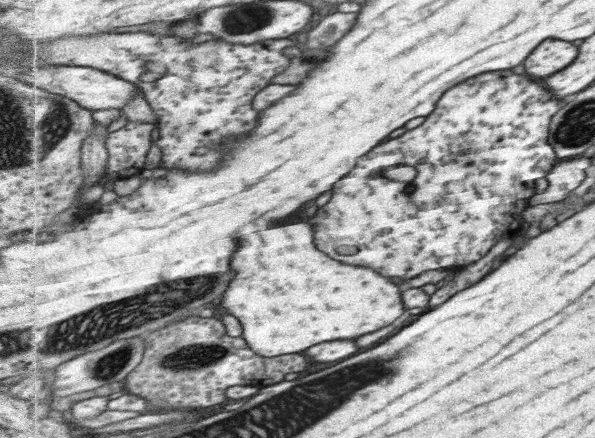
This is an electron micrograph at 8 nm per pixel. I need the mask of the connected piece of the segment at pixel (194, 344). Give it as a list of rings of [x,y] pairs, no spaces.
[[[218,315],[210,318],[192,316],[184,322],[176,322],[174,326],[154,332],[142,363],[124,380],[124,384],[126,392],[143,398],[155,411],[182,406],[210,408],[226,402],[226,390],[230,386],[264,386],[260,380],[272,378],[282,382],[286,374],[304,372],[308,366],[310,360],[302,354],[280,358],[258,356],[244,338],[232,338],[227,333],[222,317]]]

